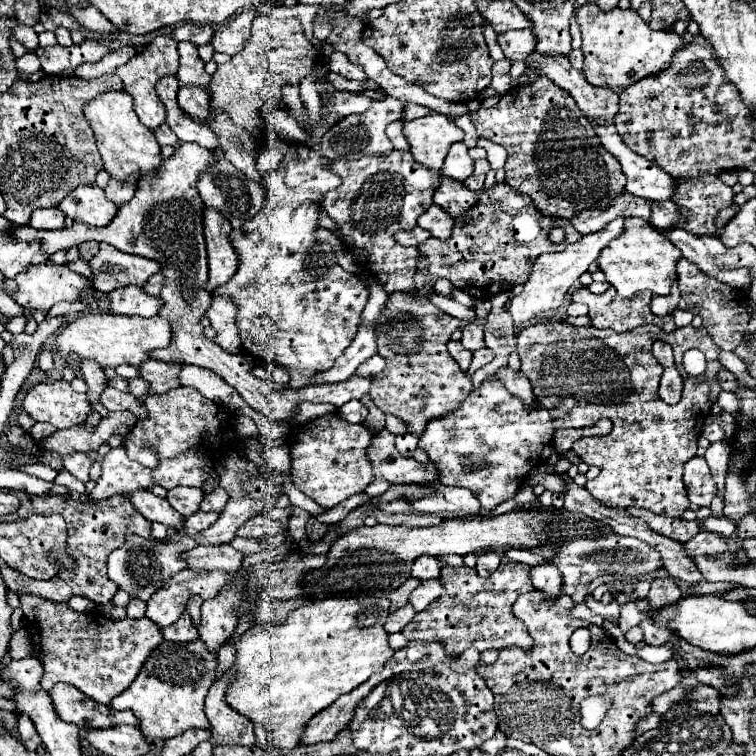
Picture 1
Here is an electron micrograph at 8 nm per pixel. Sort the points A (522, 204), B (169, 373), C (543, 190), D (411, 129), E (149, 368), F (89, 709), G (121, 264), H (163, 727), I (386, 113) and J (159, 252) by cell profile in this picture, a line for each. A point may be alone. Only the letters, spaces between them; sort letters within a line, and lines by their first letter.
A
B E
C
D
F
G
H
I
J

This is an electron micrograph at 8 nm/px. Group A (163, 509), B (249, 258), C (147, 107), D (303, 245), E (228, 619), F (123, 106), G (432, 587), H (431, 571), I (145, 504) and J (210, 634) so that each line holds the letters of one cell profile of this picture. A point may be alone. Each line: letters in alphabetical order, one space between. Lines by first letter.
A I
B D
C
E J
F
G
H

